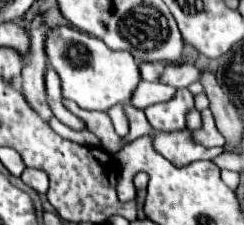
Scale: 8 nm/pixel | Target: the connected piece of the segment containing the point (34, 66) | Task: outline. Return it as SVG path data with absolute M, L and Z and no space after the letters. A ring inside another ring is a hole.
M40 24L36 30L30 32L30 54L26 58L26 66L22 70L22 94L26 102L30 102L32 110L40 114L42 120L52 118L52 110L46 104L46 88L44 88L44 68L46 68L46 54L44 54L44 38L48 28Z

